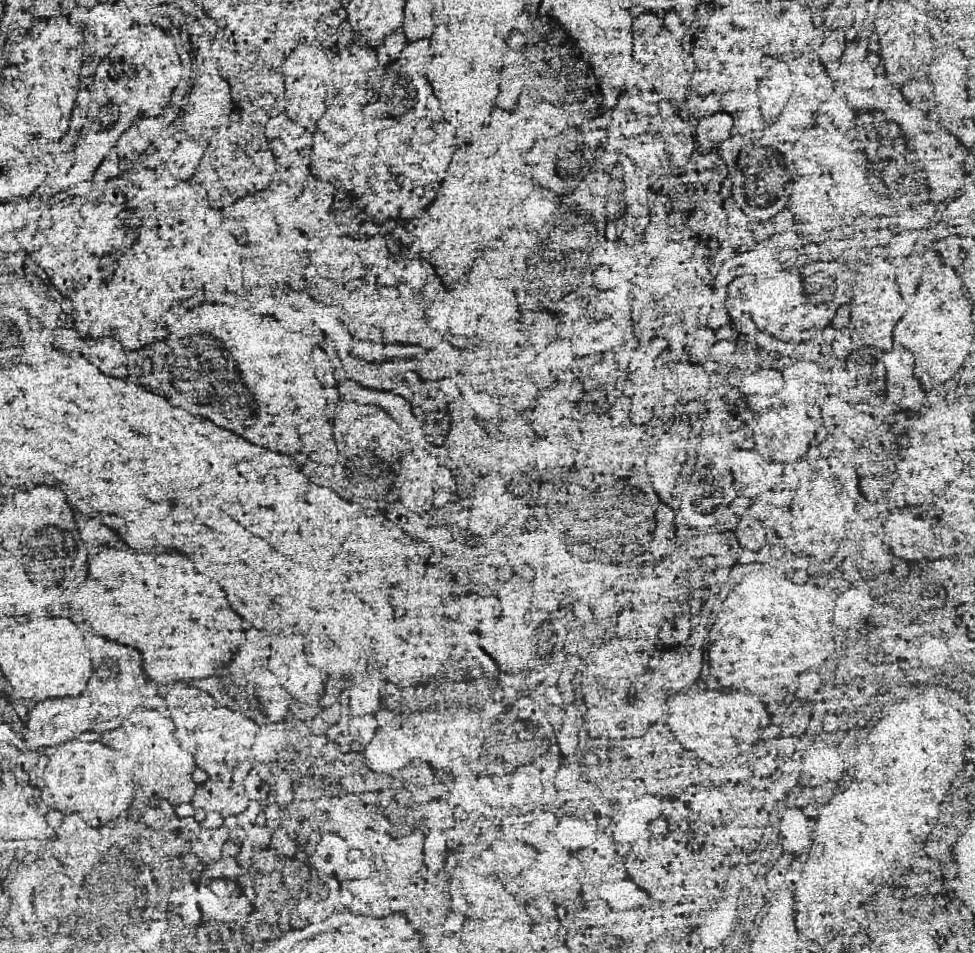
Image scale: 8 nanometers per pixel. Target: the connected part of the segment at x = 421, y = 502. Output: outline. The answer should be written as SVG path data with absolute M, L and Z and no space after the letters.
M414 449L410 455L400 459L400 503L410 513L426 511L432 505L430 493L434 489L436 469L442 459L432 457L424 449Z

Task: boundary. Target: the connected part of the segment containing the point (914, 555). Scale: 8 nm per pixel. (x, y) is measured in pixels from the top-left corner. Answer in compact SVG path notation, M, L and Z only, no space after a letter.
M906 511L892 513L882 523L882 537L890 545L890 549L904 559L920 559L924 557L936 543L932 525L924 515L912 515Z

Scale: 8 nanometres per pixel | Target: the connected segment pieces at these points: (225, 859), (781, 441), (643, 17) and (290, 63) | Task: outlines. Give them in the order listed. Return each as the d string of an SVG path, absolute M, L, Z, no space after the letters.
M220 855L206 865L206 875L236 881L238 875L240 875L240 867L238 867L238 863L234 861L232 855Z
M774 403L756 413L756 423L752 429L754 449L764 459L770 459L770 461L778 461L778 463L796 461L808 453L808 447L814 439L814 429L816 429L816 425L806 417L804 411L800 411L796 407L784 407L780 403Z
M642 11L632 17L632 25L634 25L634 41L632 41L634 55L642 63L646 63L654 53L654 35L662 29L662 19L658 15Z
M310 43L298 45L286 59L284 83L286 83L288 99L286 99L286 107L282 113L288 115L288 119L298 123L306 131L314 131L316 123L324 117L324 111L328 111L328 105L332 103L332 97L334 97L334 81L332 81L326 51Z

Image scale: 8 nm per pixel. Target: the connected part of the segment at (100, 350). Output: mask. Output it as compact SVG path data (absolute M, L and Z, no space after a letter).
M100 337L100 339L88 339L84 345L80 345L80 353L88 363L92 363L102 375L108 377L126 377L126 355L120 347L120 343L112 337Z

